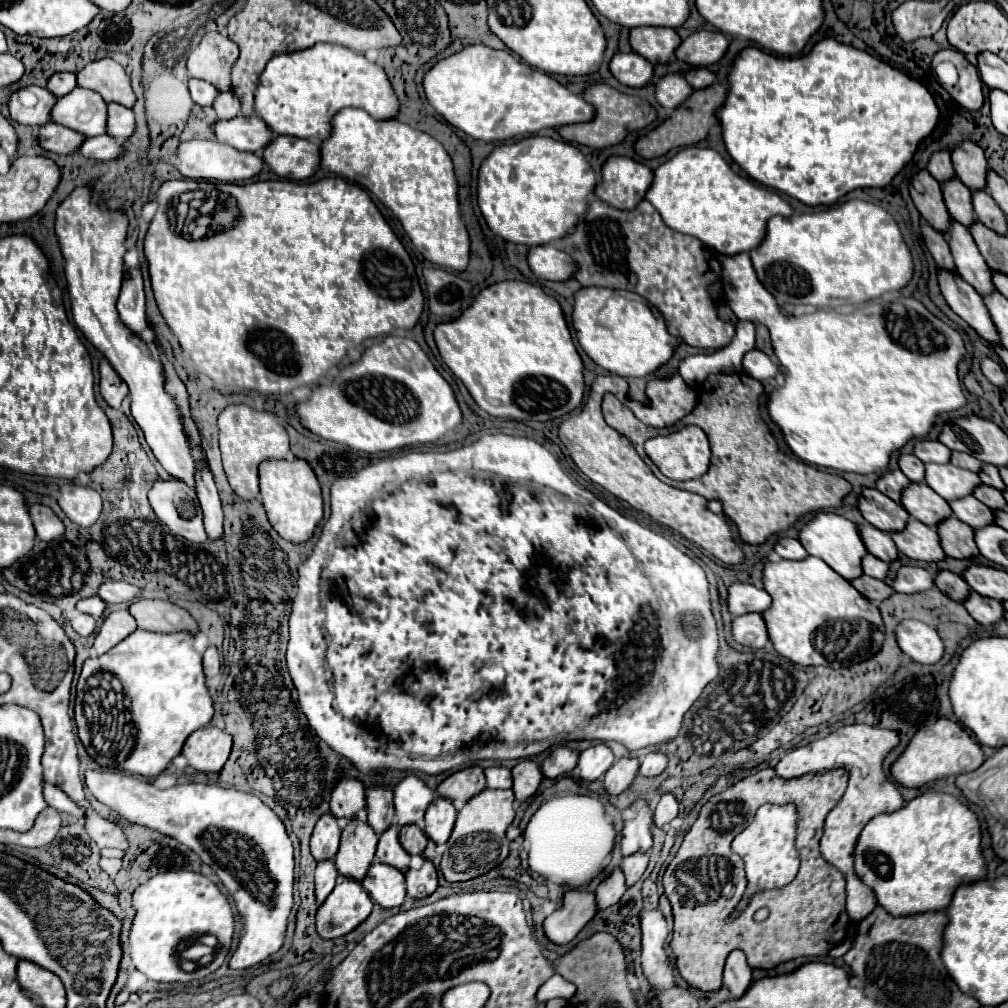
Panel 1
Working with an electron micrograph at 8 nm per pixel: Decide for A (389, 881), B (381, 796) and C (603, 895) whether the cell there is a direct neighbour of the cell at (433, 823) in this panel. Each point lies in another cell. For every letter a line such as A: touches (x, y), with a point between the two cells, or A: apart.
A: apart
B: apart
C: apart

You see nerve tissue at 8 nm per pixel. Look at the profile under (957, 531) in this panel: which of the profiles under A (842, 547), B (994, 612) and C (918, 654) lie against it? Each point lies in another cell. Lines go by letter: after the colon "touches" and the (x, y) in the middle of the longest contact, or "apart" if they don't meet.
A: apart
B: apart
C: apart

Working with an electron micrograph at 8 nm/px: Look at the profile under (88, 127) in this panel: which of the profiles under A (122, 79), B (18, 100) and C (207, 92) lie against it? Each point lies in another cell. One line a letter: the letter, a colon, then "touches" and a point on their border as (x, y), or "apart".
A: touches (94, 91)
B: touches (53, 110)
C: apart

